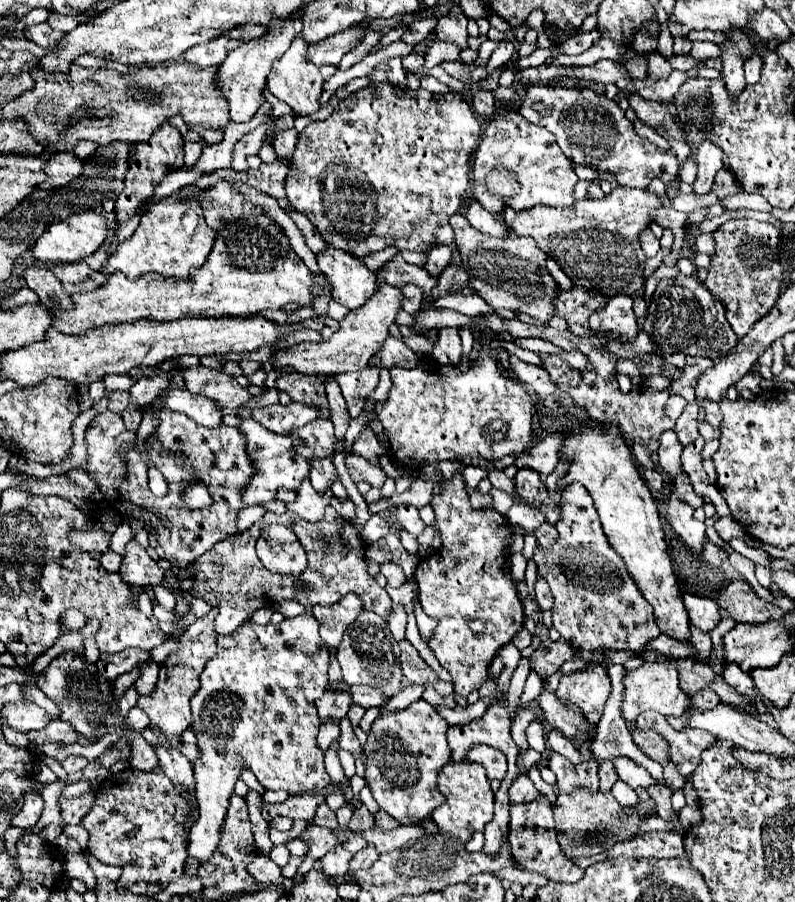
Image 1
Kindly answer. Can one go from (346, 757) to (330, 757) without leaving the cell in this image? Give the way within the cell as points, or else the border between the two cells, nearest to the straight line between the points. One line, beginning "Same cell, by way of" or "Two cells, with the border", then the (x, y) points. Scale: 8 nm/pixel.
Two cells, with the border (337, 752), (338, 757), (341, 761), (341, 766), (343, 767), (345, 773), (346, 781)

